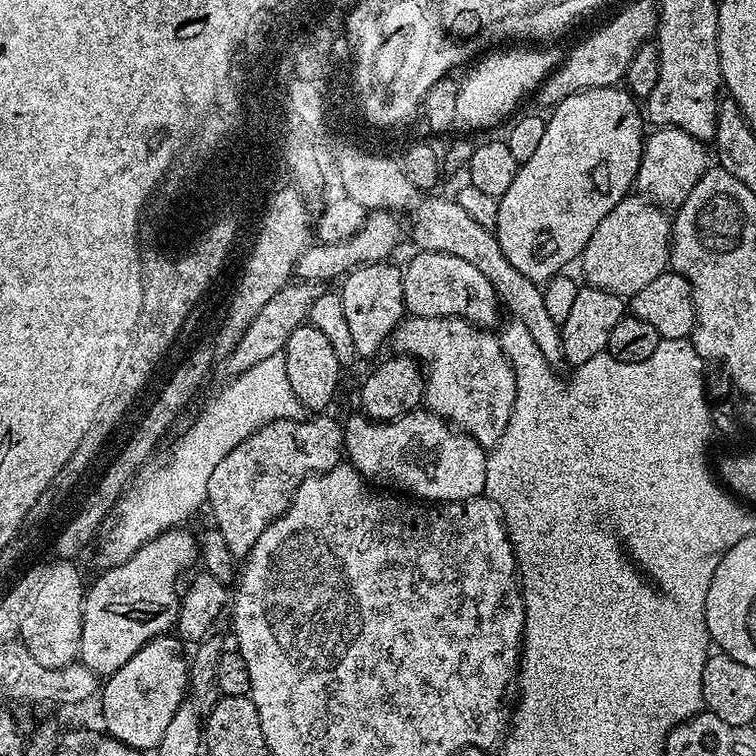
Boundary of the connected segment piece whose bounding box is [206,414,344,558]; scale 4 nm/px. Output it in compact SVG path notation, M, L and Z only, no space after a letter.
M316 414L303 420L275 420L262 426L250 438L246 438L218 466L214 466L214 474L210 474L207 507L212 507L214 527L226 538L226 546L230 546L230 554L237 558L247 557L248 551L262 538L262 530L270 526L282 516L292 504L298 486L307 476L317 472L329 472L341 463L344 456L344 430L341 421L329 414Z

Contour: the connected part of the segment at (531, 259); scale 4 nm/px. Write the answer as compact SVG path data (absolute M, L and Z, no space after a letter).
M613 86L611 88L586 89L570 94L569 97L551 109L552 117L547 117L537 152L517 167L514 182L510 182L510 190L506 190L506 194L498 197L497 224L494 229L496 241L498 246L502 246L502 254L506 254L506 262L510 262L510 266L514 266L514 270L518 270L518 274L524 274L526 278L537 282L547 282L552 277L561 275L567 269L564 267L572 259L575 261L581 255L587 242L590 241L591 234L598 226L598 222L602 222L602 218L606 218L606 214L610 214L610 210L614 210L614 206L618 206L618 202L622 202L625 196L633 191L646 139L646 131L644 132L646 120L642 115L641 105L636 104L639 104L637 97L633 96L627 87Z

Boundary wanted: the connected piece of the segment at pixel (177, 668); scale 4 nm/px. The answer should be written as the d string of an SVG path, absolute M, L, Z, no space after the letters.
M172 634L156 636L138 650L126 665L107 677L100 692L105 731L141 752L156 748L188 692L188 660L175 638L178 639Z

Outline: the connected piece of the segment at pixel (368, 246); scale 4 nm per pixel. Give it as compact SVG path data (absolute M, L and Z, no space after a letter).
M388 210L369 211L367 215L365 215L363 226L352 236L347 236L346 239L339 240L333 244L316 242L305 248L304 253L298 258L298 262L296 263L294 269L295 275L304 282L325 282L324 280L332 280L335 276L337 276L337 278L343 278L355 270L355 268L361 268L363 264L379 264L387 261L389 257L391 257L388 255L400 244L400 224L395 219L399 220Z

